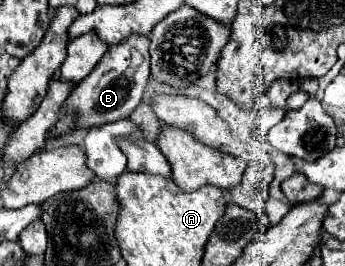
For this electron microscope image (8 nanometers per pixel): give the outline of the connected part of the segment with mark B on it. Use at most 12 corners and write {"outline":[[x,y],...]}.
{"outline":[[130,35],[64,103],[76,129],[128,117],[150,77],[150,39]]}

